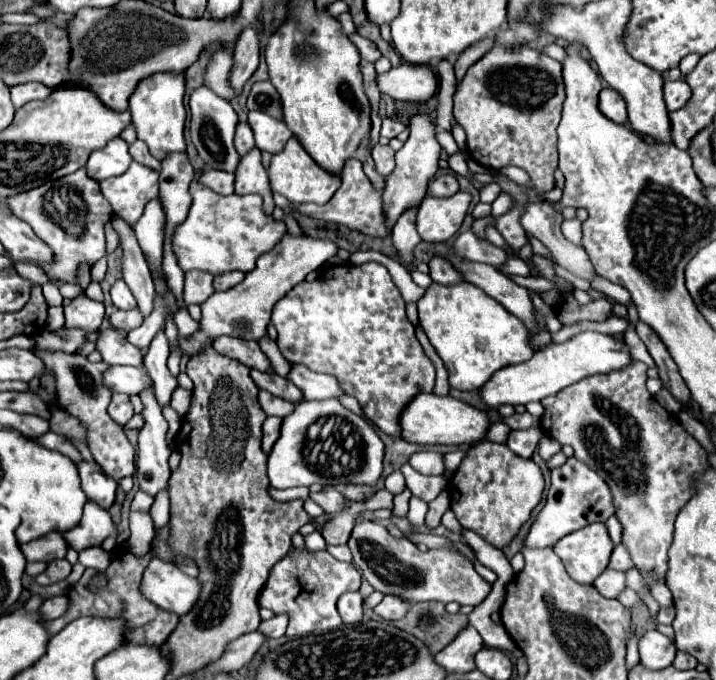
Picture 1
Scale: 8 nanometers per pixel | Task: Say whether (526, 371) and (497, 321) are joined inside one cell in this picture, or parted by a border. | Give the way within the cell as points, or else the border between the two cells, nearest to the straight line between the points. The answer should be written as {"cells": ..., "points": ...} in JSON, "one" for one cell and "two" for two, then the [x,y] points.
{"cells":"two","points":[[479,391],[495,375],[495,372],[505,368],[505,366],[512,366],[530,360],[533,354],[535,354],[536,349]]}

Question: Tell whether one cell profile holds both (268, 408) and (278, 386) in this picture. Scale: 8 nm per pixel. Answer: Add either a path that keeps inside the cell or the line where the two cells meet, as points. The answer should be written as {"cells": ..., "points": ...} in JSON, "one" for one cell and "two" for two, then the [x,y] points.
{"cells":"two","points":[[260,390],[266,390],[267,392],[273,394],[273,396],[284,398],[285,400],[288,400],[289,402],[293,402],[293,404],[296,404]]}

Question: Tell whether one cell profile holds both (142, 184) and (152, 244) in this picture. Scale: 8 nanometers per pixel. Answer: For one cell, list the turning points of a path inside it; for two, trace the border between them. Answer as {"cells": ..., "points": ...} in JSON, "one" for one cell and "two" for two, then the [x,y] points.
{"cells":"two","points":[[132,225],[135,225],[137,223],[137,220],[139,220],[139,218],[142,216],[145,206],[151,200],[154,200],[156,197],[158,197]]}

